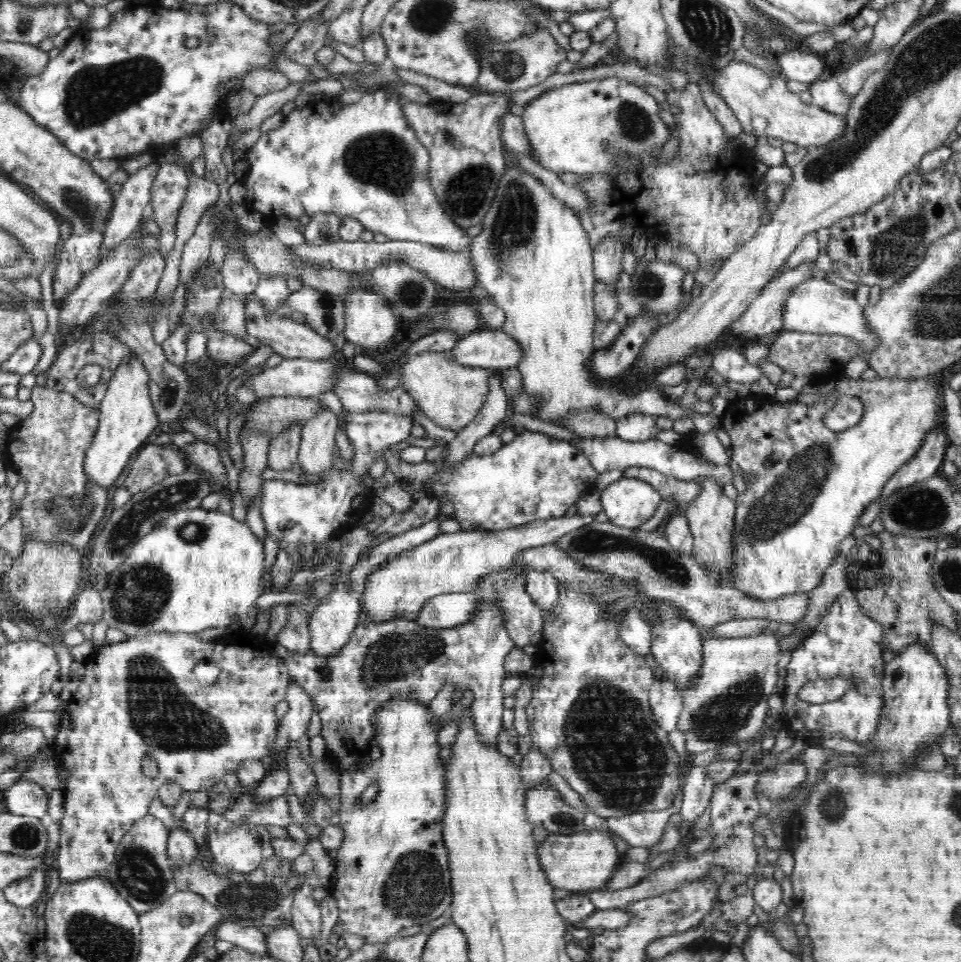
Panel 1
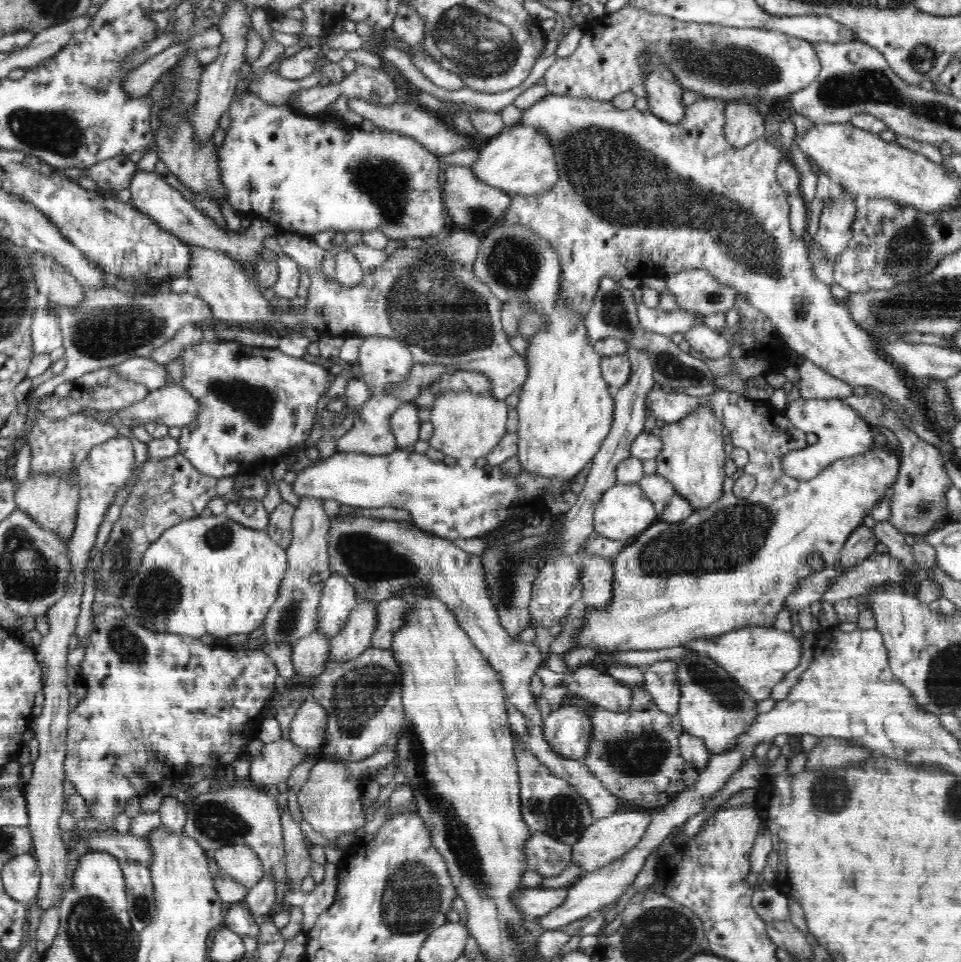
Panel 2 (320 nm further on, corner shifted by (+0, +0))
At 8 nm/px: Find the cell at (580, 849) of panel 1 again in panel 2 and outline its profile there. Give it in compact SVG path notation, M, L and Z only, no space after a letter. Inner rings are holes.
M624 806L615 810L610 816L595 821L584 831L584 834L578 838L578 842L572 846L572 862L584 873L598 870L606 866L617 858L630 852L644 834L648 824L652 822L652 814L638 811L637 808Z

